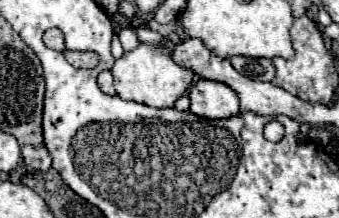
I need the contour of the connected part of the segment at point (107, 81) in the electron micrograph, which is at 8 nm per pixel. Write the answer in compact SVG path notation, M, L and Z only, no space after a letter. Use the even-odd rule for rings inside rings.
M100 71L100 75L98 75L98 87L104 93L108 93L108 95L116 95L116 91L114 91L114 79L112 79L110 71Z

